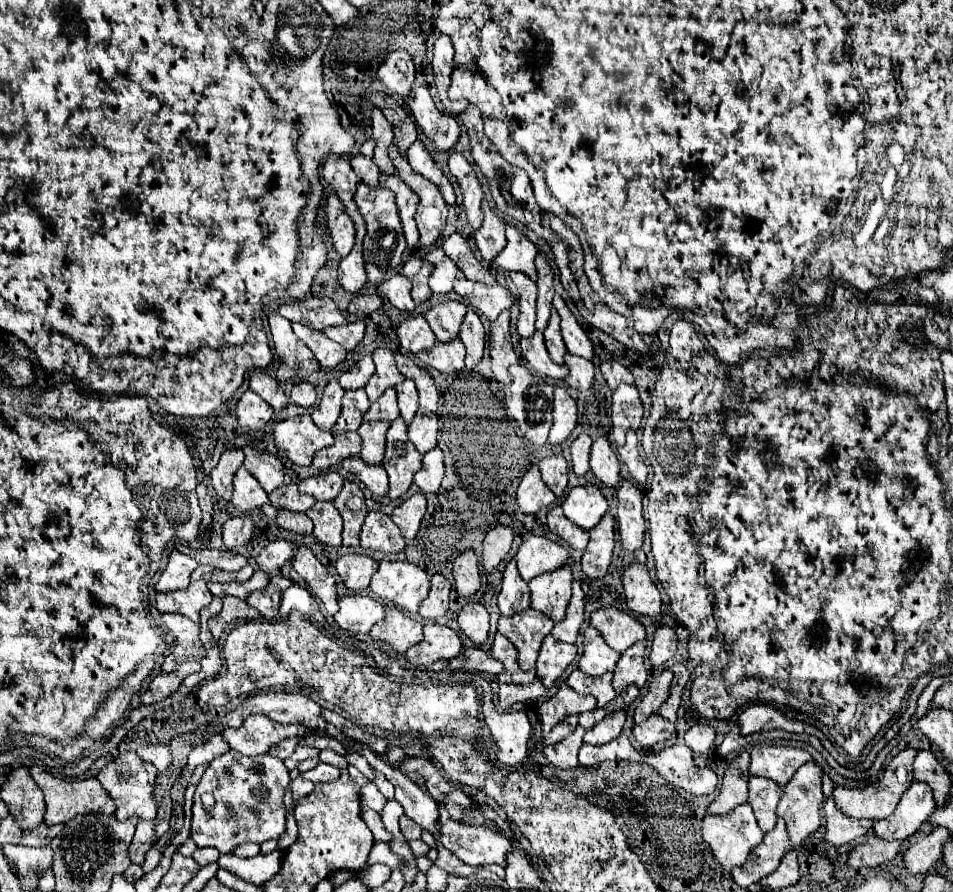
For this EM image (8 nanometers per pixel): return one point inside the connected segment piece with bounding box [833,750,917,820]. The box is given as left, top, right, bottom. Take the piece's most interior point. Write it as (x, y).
(878, 801)

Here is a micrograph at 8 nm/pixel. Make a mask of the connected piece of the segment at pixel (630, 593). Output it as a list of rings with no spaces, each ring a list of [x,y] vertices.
[[[631,564],[623,572],[625,602],[631,612],[649,618],[661,618],[661,596],[645,564]]]

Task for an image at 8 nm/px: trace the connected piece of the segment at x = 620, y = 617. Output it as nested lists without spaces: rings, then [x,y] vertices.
[[[601,608],[593,612],[589,624],[597,628],[603,640],[619,654],[623,654],[635,642],[645,640],[643,624],[617,608]]]

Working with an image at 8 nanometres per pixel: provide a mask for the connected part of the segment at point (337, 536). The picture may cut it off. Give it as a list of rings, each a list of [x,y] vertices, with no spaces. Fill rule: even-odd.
[[[317,502],[311,510],[307,510],[307,516],[315,524],[315,538],[325,546],[341,546],[341,514],[333,506],[333,502]]]

